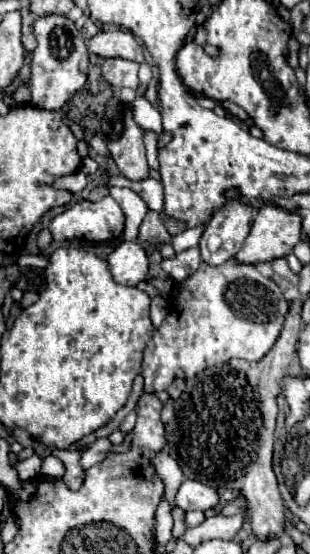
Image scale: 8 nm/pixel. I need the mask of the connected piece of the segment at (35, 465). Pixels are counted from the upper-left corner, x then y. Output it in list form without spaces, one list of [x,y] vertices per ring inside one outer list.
[[[32,455],[32,457],[26,459],[26,461],[20,461],[20,463],[16,465],[16,471],[18,471],[20,481],[26,481],[26,479],[36,477],[36,475],[40,473],[40,463],[42,463],[42,459],[40,459],[38,455]]]

